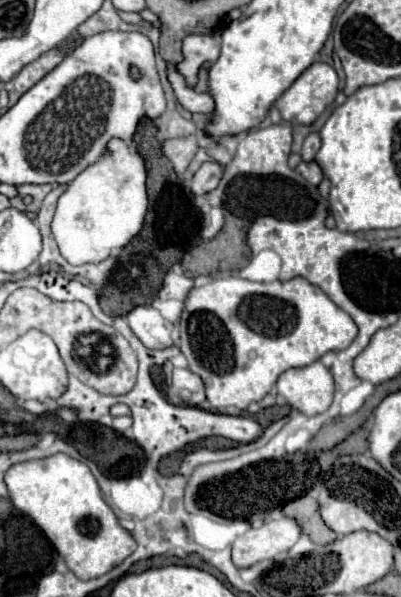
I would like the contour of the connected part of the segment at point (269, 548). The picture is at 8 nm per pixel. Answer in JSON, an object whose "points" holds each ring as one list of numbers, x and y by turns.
{"points":[[286,516,260,528,250,528,234,542,232,562,238,568,250,568,254,564,272,560,282,552,288,552,298,538,298,524]]}

